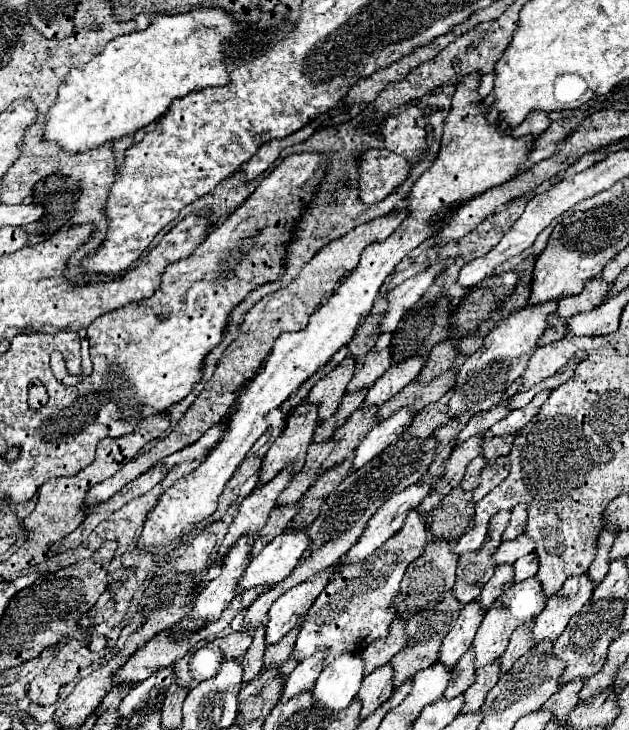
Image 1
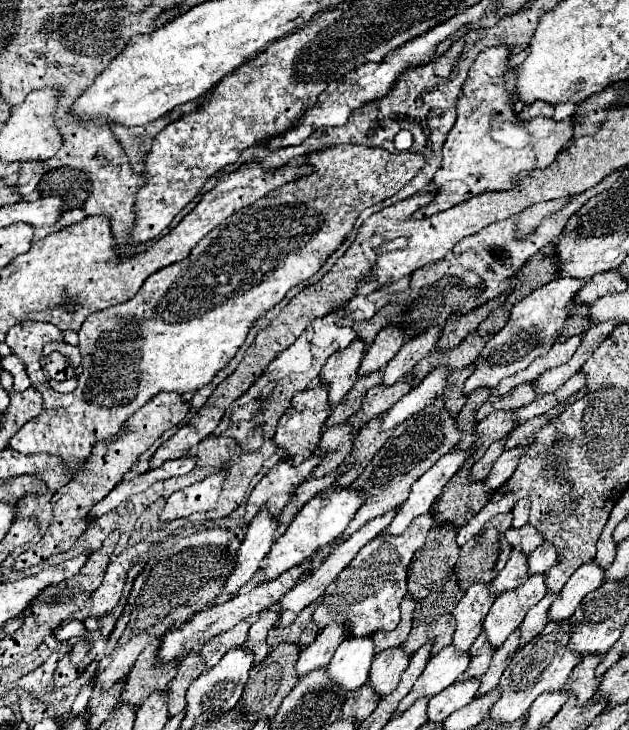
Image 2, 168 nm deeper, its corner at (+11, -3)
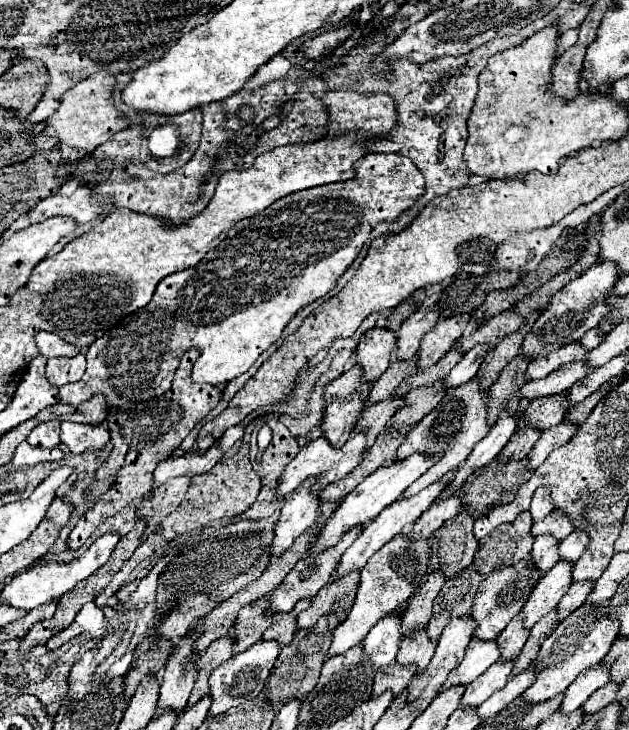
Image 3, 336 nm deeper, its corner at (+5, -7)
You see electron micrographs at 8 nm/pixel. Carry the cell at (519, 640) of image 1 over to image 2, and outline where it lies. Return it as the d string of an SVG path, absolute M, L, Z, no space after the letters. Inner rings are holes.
M547 593L547 597L543 597L541 601L539 601L539 605L535 605L533 609L529 609L527 611L527 615L525 615L525 619L521 621L521 625L519 625L519 631L521 631L521 645L519 645L519 649L523 647L523 645L527 645L535 635L539 635L541 633L541 629L545 627L545 617L547 617L547 609L549 609L549 605L553 603L557 599L557 595L555 593Z

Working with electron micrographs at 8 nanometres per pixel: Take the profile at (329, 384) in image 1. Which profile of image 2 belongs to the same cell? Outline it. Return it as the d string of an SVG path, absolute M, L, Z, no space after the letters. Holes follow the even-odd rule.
M355 339L343 351L333 353L323 365L319 373L319 383L327 387L331 407L335 407L357 381L357 369L363 351L365 351L365 343Z

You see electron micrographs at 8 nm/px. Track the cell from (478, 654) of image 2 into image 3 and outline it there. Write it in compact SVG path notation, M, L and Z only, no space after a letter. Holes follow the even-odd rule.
M517 615L507 629L497 637L499 647L501 647L501 659L511 659L517 657L529 637L529 629L523 627L523 615Z

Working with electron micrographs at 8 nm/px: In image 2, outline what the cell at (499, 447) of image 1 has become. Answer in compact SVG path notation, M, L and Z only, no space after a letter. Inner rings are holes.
M557 405L555 409L551 409L549 413L543 413L543 415L539 415L539 417L533 417L533 419L529 419L529 421L523 421L523 423L519 423L507 437L505 437L505 449L513 449L513 447L525 447L529 441L531 441L531 437L533 437L533 433L545 423L545 421L549 421L549 419L553 419L553 417L557 417L559 413L561 413L561 409L563 409L565 405Z

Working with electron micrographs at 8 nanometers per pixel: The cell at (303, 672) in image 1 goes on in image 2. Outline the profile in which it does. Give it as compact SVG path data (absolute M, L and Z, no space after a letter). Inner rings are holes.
M329 623L317 635L317 639L307 649L301 651L301 655L297 659L297 665L295 665L297 677L305 677L313 669L325 667L331 661L337 645L341 645L341 641L345 641L345 637L347 637L345 627L341 623Z

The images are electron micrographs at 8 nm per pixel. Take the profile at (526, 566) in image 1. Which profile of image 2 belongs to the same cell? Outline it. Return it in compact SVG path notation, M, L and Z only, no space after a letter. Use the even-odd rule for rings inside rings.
M543 543L533 553L527 555L527 575L545 573L545 569L549 569L555 561L557 561L557 551L549 543Z

